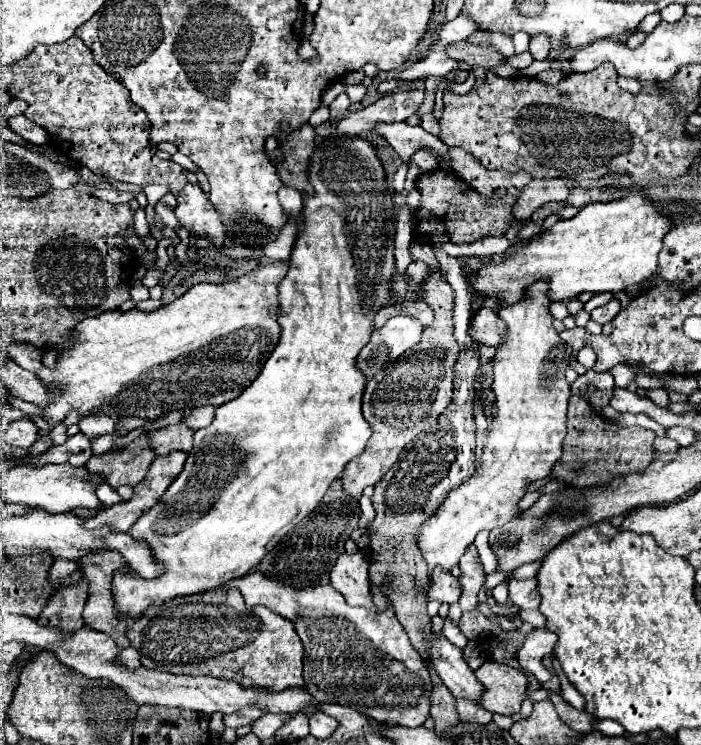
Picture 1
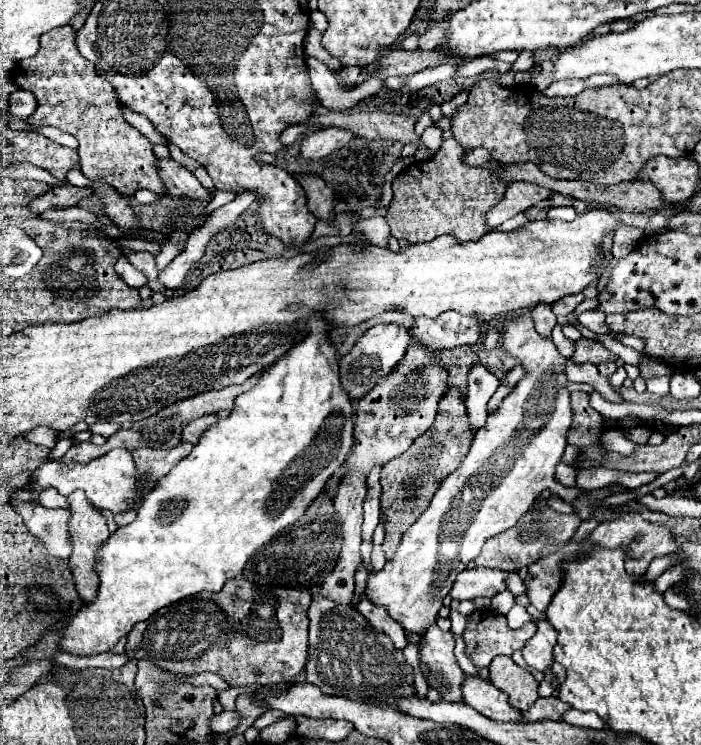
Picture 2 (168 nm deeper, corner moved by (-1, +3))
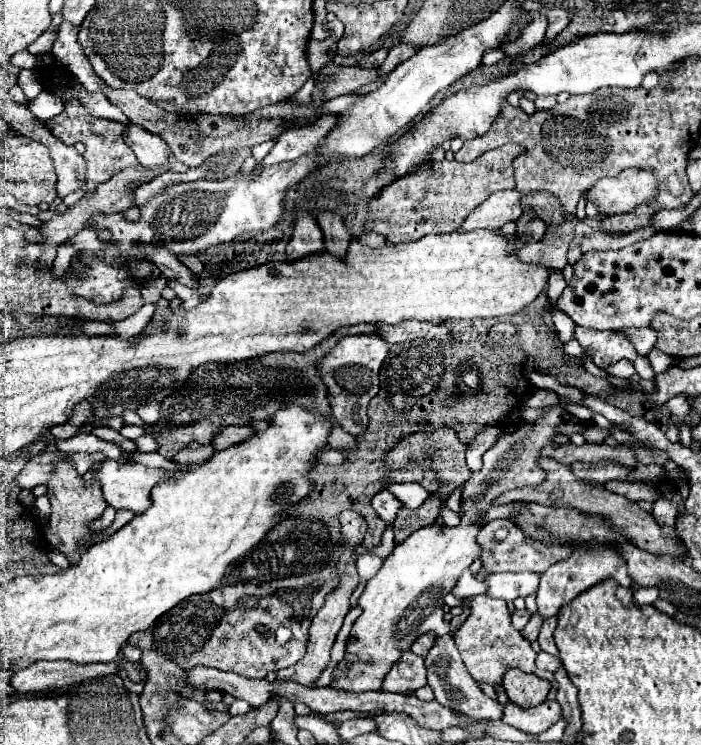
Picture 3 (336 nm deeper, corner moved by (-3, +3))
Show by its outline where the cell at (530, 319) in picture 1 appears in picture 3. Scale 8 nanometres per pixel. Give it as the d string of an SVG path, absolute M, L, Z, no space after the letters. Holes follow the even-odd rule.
M562 402L542 406L542 410L544 410L544 414L540 418L524 420L514 432L502 434L496 440L496 444L482 456L482 468L478 472L472 472L470 480L460 486L462 488L462 498L460 498L462 514L460 514L458 526L448 526L442 520L436 520L430 526L414 530L384 560L378 574L366 582L366 588L364 588L362 596L358 598L358 604L362 606L362 614L356 618L356 622L352 626L352 636L356 636L356 642L348 644L348 650L356 656L356 660L346 674L338 674L338 670L334 670L334 682L332 682L334 688L342 688L342 690L350 690L350 692L382 690L382 680L388 674L388 670L392 668L392 664L398 660L398 654L402 650L408 650L412 646L414 638L418 638L418 634L424 634L424 632L434 632L436 636L450 634L450 624L444 622L444 596L456 586L460 574L482 554L482 548L480 548L476 538L478 538L478 532L482 530L482 526L486 526L484 512L488 508L492 508L494 500L500 494L504 494L506 490L524 488L524 486L538 486L546 478L546 470L542 470L542 466L538 464L540 450L546 446L554 446L554 448L558 446L552 440L554 440L554 436L558 436L556 428L560 424L564 424L564 412L566 410L564 410Z

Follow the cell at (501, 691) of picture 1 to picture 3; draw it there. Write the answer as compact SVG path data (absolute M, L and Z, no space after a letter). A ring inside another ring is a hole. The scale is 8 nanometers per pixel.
M508 668L502 686L512 702L516 702L520 708L530 708L538 706L540 702L546 700L550 692L550 684L546 680L540 680L534 674L526 674L518 668Z

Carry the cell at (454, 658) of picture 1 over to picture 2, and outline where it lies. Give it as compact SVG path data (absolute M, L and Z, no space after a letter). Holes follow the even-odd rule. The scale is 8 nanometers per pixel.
M466 676L462 684L464 702L484 714L486 718L498 720L498 722L520 722L522 712L510 706L508 694L492 686L490 682L484 682L482 678L470 678Z

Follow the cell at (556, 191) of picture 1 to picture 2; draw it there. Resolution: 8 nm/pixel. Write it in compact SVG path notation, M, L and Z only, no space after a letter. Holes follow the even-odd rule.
M512 182L506 188L504 198L488 210L486 224L488 228L498 228L504 220L528 210L530 206L536 206L540 200L546 200L548 196L550 196L548 188L540 188L528 182Z

